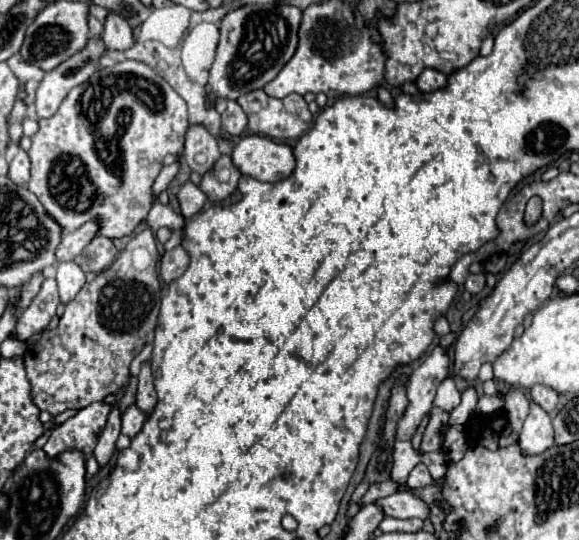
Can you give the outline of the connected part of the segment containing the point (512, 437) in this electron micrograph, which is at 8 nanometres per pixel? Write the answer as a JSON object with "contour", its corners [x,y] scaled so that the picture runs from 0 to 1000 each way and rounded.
{"contour":[[[884,719],[874,726],[874,748],[870,748],[870,767],[877,774],[877,785],[881,785],[881,804],[874,807],[864,807],[864,826],[881,826],[895,815],[895,800],[902,793],[902,781],[912,767],[912,737],[905,733],[902,722],[895,719]]]}

